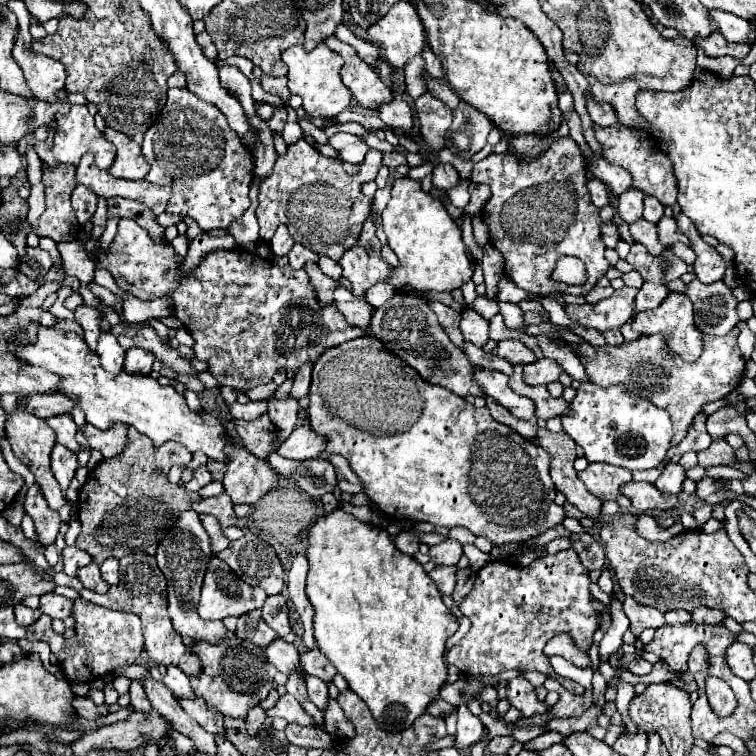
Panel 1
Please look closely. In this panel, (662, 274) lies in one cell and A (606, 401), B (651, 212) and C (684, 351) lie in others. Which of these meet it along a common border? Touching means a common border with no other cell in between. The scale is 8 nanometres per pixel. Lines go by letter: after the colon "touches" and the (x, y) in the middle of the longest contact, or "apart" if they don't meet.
A: apart
B: apart
C: touches (654, 307)

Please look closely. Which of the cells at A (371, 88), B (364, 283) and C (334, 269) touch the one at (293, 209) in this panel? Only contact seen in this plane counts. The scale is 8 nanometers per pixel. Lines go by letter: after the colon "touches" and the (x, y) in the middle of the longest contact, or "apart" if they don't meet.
A: apart
B: touches (355, 244)
C: touches (329, 257)

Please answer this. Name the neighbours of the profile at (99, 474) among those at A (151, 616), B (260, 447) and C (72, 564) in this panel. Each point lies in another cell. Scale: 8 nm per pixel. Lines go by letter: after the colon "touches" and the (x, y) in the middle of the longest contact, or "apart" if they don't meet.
A: touches (136, 552)
B: apart
C: touches (85, 551)

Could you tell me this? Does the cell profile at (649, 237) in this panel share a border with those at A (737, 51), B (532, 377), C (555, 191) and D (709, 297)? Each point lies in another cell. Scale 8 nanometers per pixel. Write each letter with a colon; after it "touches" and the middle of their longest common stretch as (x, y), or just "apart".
A: apart
B: apart
C: apart
D: apart

